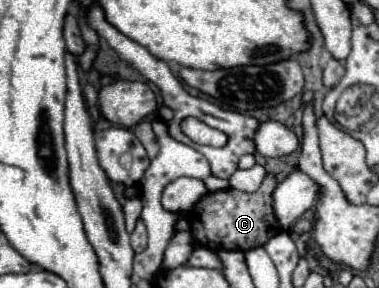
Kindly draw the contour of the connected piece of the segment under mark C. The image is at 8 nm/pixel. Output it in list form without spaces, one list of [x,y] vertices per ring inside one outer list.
[[[266,175],[260,189],[254,193],[242,193],[236,189],[224,189],[206,193],[188,213],[186,221],[190,223],[190,233],[194,241],[208,249],[226,249],[226,251],[248,251],[252,247],[264,245],[270,237],[280,233],[272,211],[272,191],[276,181],[272,175]]]

